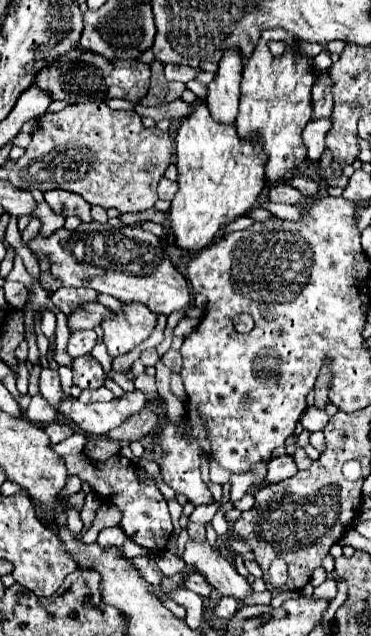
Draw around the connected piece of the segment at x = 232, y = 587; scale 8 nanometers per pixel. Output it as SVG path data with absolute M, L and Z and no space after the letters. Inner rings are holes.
M188 541L182 559L188 565L196 565L206 575L206 581L214 585L220 595L230 595L238 601L244 601L246 597L254 595L248 579L234 569L232 559L216 555L208 543L200 545Z

